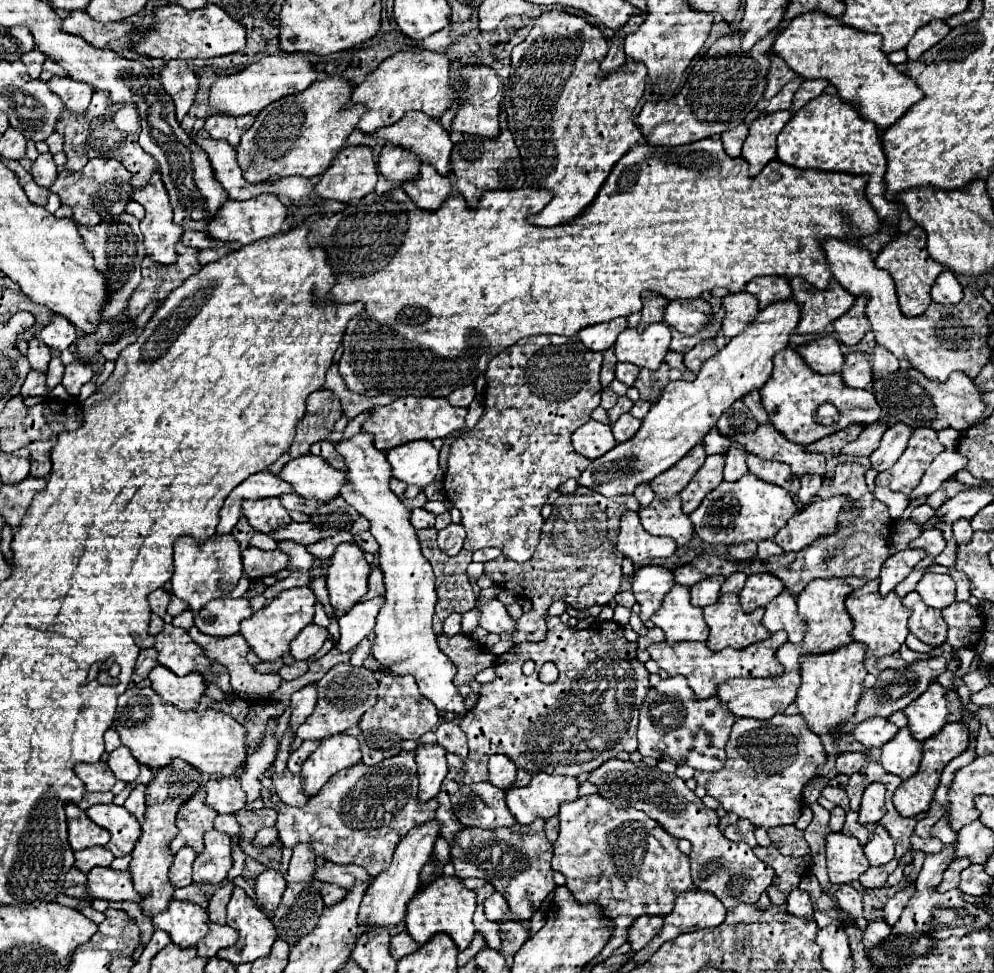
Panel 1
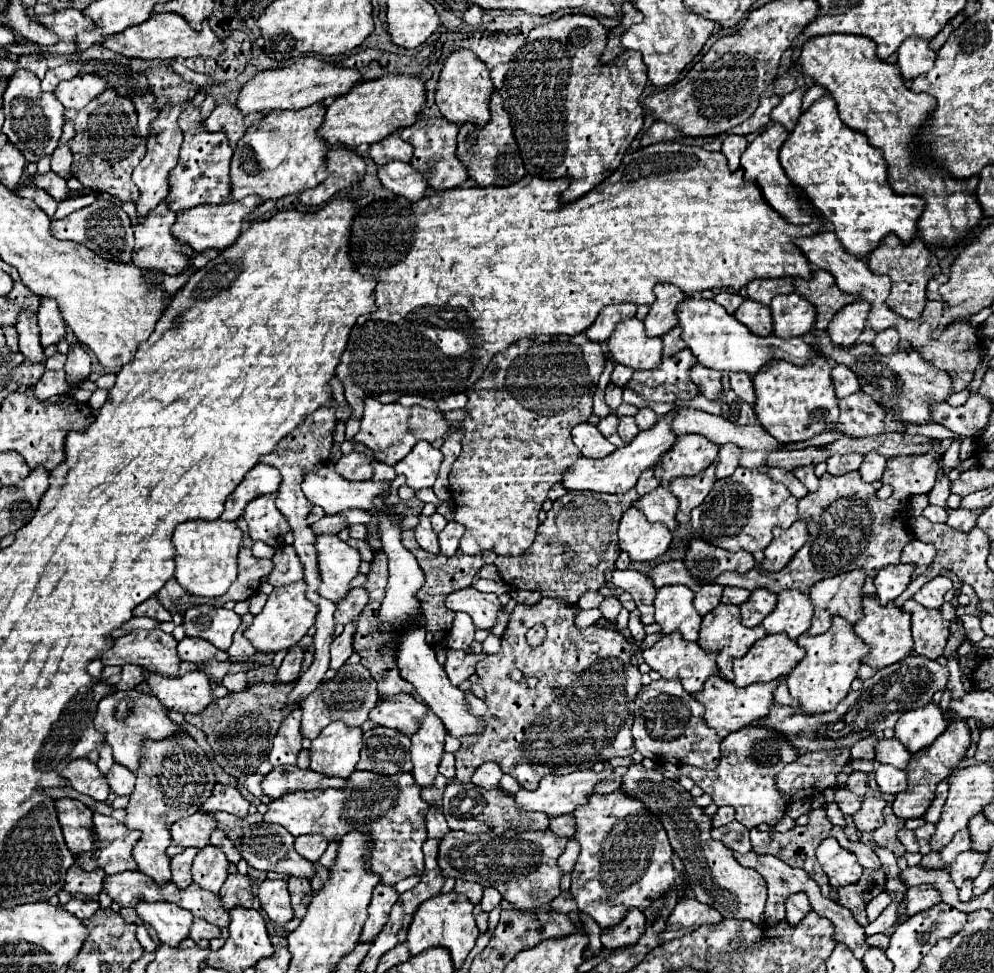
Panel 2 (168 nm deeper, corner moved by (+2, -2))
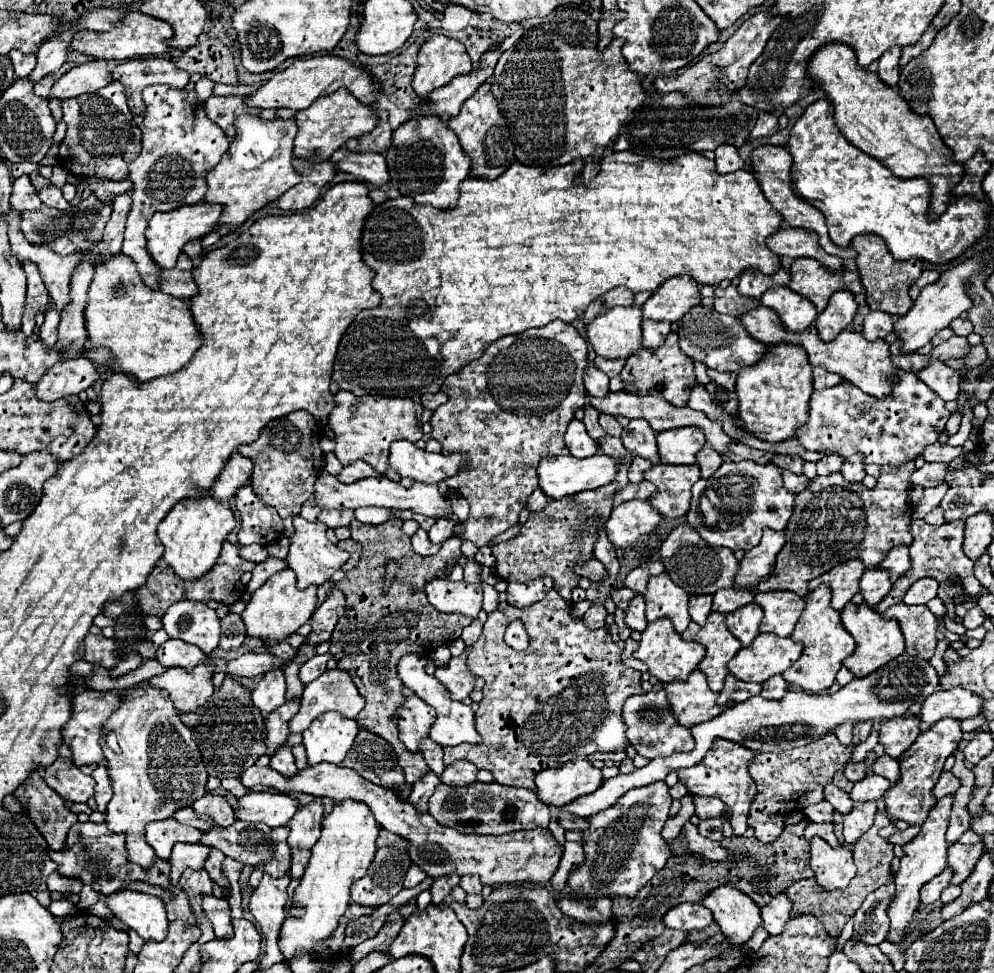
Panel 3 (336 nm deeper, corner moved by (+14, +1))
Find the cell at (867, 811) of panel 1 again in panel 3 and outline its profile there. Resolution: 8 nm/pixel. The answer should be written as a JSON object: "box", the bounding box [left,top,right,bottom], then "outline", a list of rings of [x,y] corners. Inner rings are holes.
{"box":[844,802,876,844],"outline":[[[854,802],[854,808],[850,814],[844,816],[844,840],[848,844],[856,842],[874,822],[876,814],[876,802]]]}

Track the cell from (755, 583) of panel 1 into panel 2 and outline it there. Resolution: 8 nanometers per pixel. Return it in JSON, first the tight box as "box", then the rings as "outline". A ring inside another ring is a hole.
{"box":[742,591,776,627],"outline":[[[752,591],[750,599],[746,603],[742,603],[742,625],[746,627],[756,627],[764,621],[764,617],[774,611],[776,607],[776,595],[768,593],[768,591]]]}

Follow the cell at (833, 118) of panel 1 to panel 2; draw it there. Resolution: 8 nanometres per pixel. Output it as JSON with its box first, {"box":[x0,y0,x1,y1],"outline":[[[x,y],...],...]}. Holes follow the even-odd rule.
{"box":[780,97,924,257],"outline":[[[832,97],[818,99],[806,113],[800,115],[798,127],[790,133],[788,141],[784,143],[780,151],[780,163],[788,175],[788,179],[802,189],[804,197],[810,199],[810,203],[822,213],[826,221],[834,225],[834,233],[838,235],[844,249],[856,257],[866,257],[872,249],[878,247],[884,235],[894,233],[902,243],[910,243],[914,237],[918,237],[918,219],[924,211],[924,199],[922,197],[902,197],[894,193],[892,185],[888,183],[888,169],[882,151],[874,149],[868,139],[850,127],[846,127],[836,109],[836,101]]]}

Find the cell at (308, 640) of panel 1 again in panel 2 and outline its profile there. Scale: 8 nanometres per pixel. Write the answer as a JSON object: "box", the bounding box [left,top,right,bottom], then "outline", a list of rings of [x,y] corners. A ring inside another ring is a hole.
{"box":[276,645,304,683],"outline":[[[296,645],[290,649],[290,653],[284,657],[278,673],[276,673],[276,681],[278,683],[292,683],[300,677],[300,663],[302,663],[304,651]]]}

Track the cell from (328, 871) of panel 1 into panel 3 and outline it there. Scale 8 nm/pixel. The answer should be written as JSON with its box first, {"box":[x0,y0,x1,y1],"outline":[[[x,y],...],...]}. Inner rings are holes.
{"box":[200,822,274,866],"outline":[[[234,822],[228,828],[214,826],[202,834],[200,844],[214,846],[224,852],[224,856],[230,856],[250,866],[266,864],[274,858],[272,828],[264,824]]]}

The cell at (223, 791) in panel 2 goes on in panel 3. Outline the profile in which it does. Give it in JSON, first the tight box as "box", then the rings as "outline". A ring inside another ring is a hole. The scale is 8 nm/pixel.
{"box":[192,792,234,828],"outline":[[[206,792],[200,800],[196,800],[192,804],[192,808],[198,814],[212,816],[218,826],[224,826],[226,828],[226,826],[232,826],[234,824],[234,810],[232,810],[232,806],[228,804],[228,800],[224,796]]]}

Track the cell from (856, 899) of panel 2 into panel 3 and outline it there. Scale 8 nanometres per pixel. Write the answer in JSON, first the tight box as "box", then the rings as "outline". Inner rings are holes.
{"box":[786,812,894,936],"outline":[[[878,812],[872,828],[866,834],[862,834],[860,840],[856,842],[852,852],[854,852],[854,863],[858,864],[858,874],[856,874],[856,878],[852,878],[852,882],[844,890],[826,892],[826,890],[818,888],[814,880],[798,880],[798,882],[790,884],[790,888],[786,888],[786,894],[792,900],[792,916],[812,914],[824,924],[824,928],[828,930],[830,936],[840,936],[846,920],[860,908],[862,900],[870,892],[874,892],[878,886],[890,882],[890,876],[892,876],[891,861],[894,858],[894,852],[892,852],[892,844],[878,834],[880,828],[884,828],[888,824],[890,824],[890,818],[886,814],[882,814],[882,812]],[[882,860],[884,860],[884,864],[882,864]],[[836,912],[840,916],[836,916]]]}

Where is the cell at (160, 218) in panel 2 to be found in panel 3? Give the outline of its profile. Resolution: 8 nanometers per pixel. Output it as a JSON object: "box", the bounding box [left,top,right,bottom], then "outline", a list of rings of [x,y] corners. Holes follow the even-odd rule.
{"box":[160,254,196,298],"outline":[[[180,254],[178,262],[170,270],[160,270],[160,290],[176,296],[176,298],[190,298],[196,294],[196,284],[192,278],[192,260],[186,254]]]}

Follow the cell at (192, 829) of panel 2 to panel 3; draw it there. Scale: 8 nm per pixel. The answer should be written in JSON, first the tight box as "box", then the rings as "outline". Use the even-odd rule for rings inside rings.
{"box":[146,818,202,860],"outline":[[[168,818],[162,822],[152,822],[146,826],[146,840],[154,848],[156,856],[162,860],[170,858],[170,850],[176,842],[196,844],[196,842],[200,842],[200,836],[202,836],[202,832],[198,828],[184,826],[174,818]]]}

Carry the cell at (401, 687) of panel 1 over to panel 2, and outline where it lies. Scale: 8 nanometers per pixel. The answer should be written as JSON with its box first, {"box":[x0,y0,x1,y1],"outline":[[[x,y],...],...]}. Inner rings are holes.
{"box":[370,695,428,735],"outline":[[[396,695],[394,699],[378,701],[378,705],[370,711],[370,719],[378,725],[398,729],[406,735],[414,735],[418,731],[418,723],[428,707],[412,695]]]}

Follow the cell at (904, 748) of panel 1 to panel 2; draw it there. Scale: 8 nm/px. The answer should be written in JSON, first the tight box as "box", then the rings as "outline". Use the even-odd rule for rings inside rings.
{"box":[874,765,906,795],"outline":[[[880,765],[874,773],[874,779],[878,783],[878,789],[880,793],[884,795],[896,795],[896,793],[902,793],[906,791],[906,771],[898,771],[896,767],[890,767],[890,765]]]}

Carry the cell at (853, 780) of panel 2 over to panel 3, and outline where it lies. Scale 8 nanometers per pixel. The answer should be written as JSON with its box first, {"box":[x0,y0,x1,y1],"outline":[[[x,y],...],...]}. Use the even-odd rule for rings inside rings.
{"box":[844,764,866,782],"outline":[[[848,764],[846,766],[846,770],[844,770],[844,776],[850,780],[850,782],[858,782],[858,780],[862,780],[864,776],[866,776],[866,764]]]}

